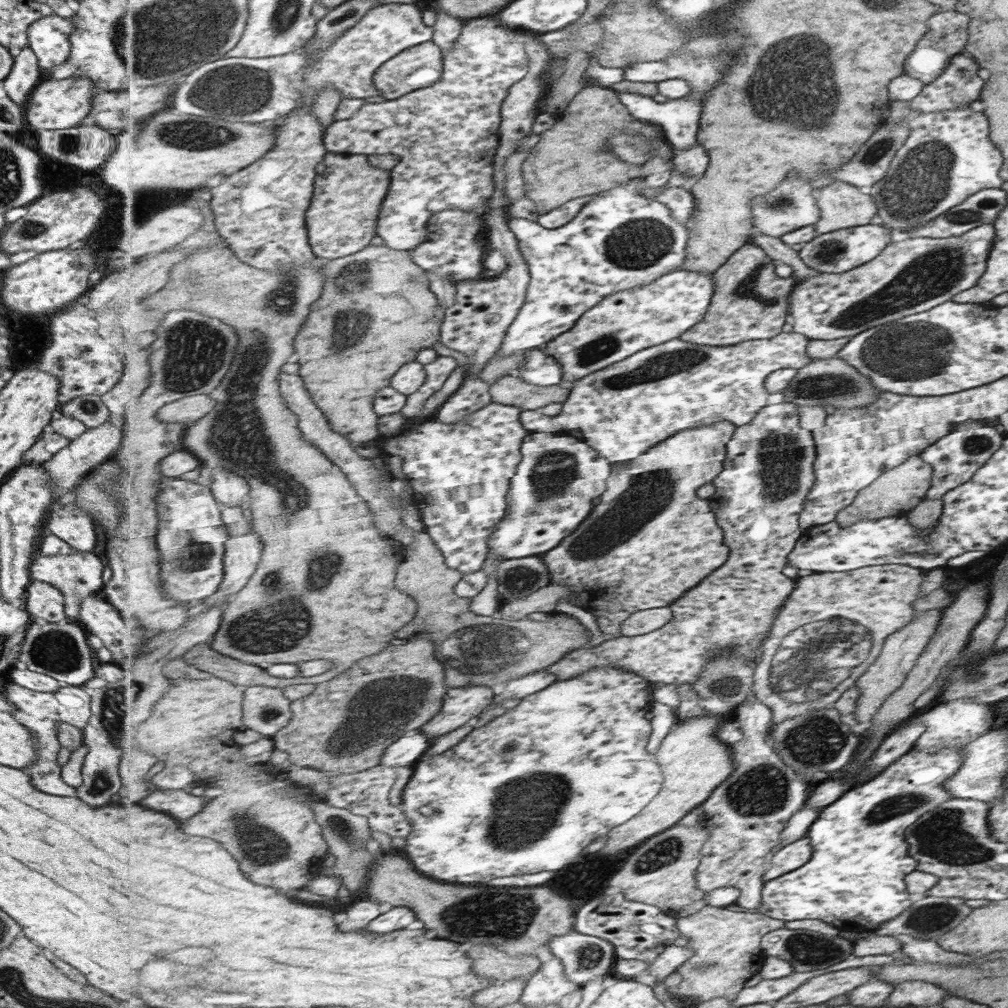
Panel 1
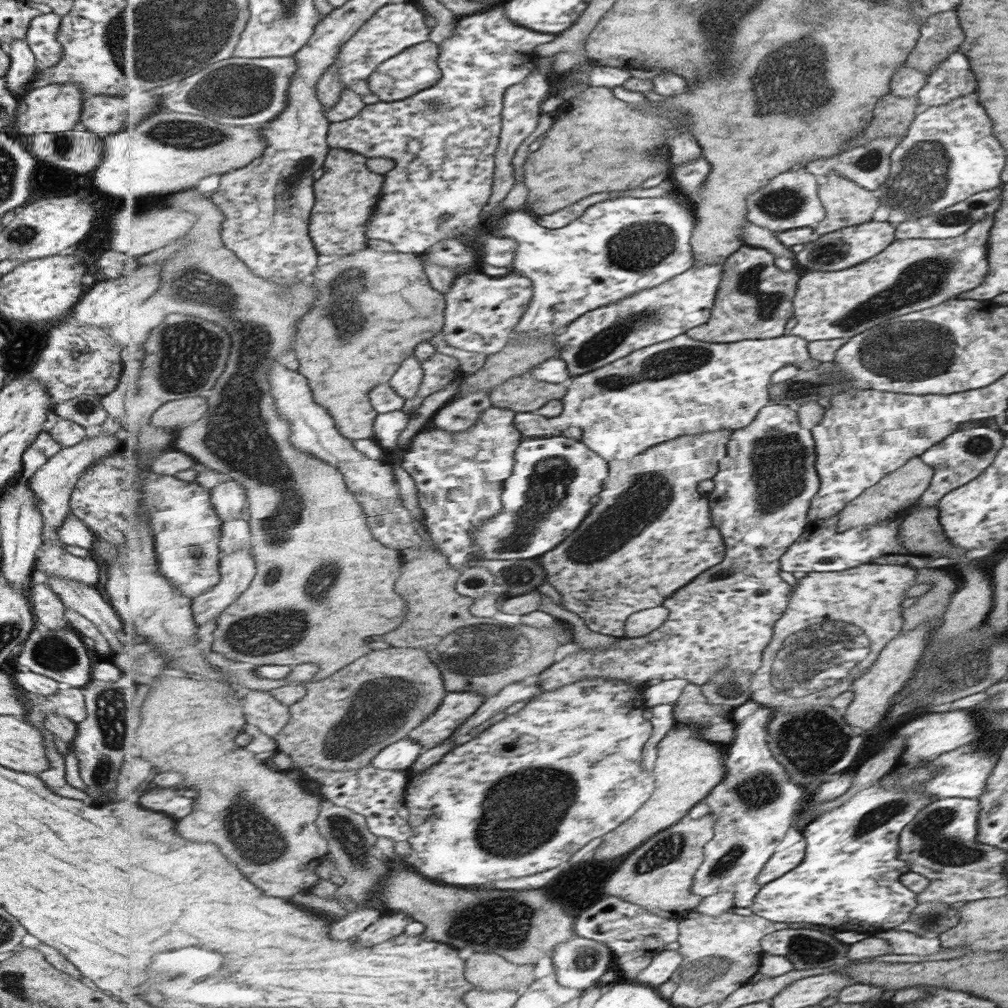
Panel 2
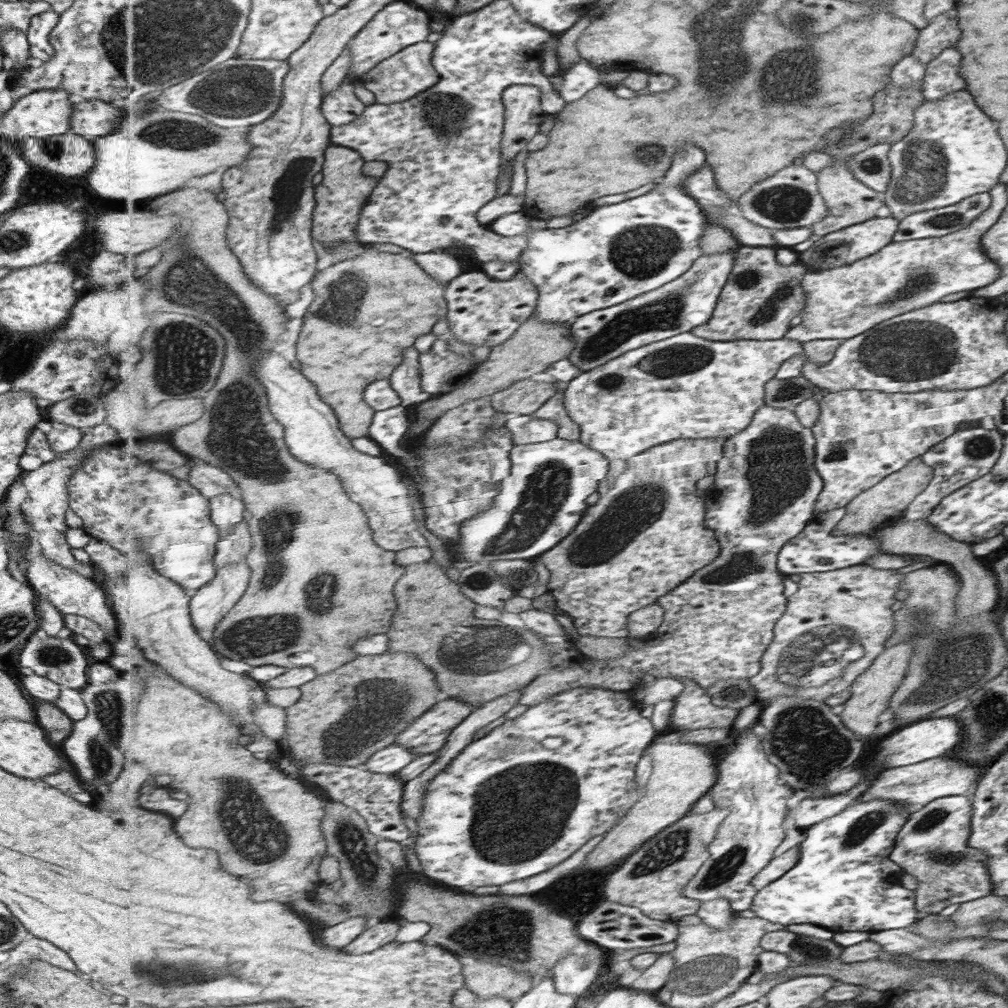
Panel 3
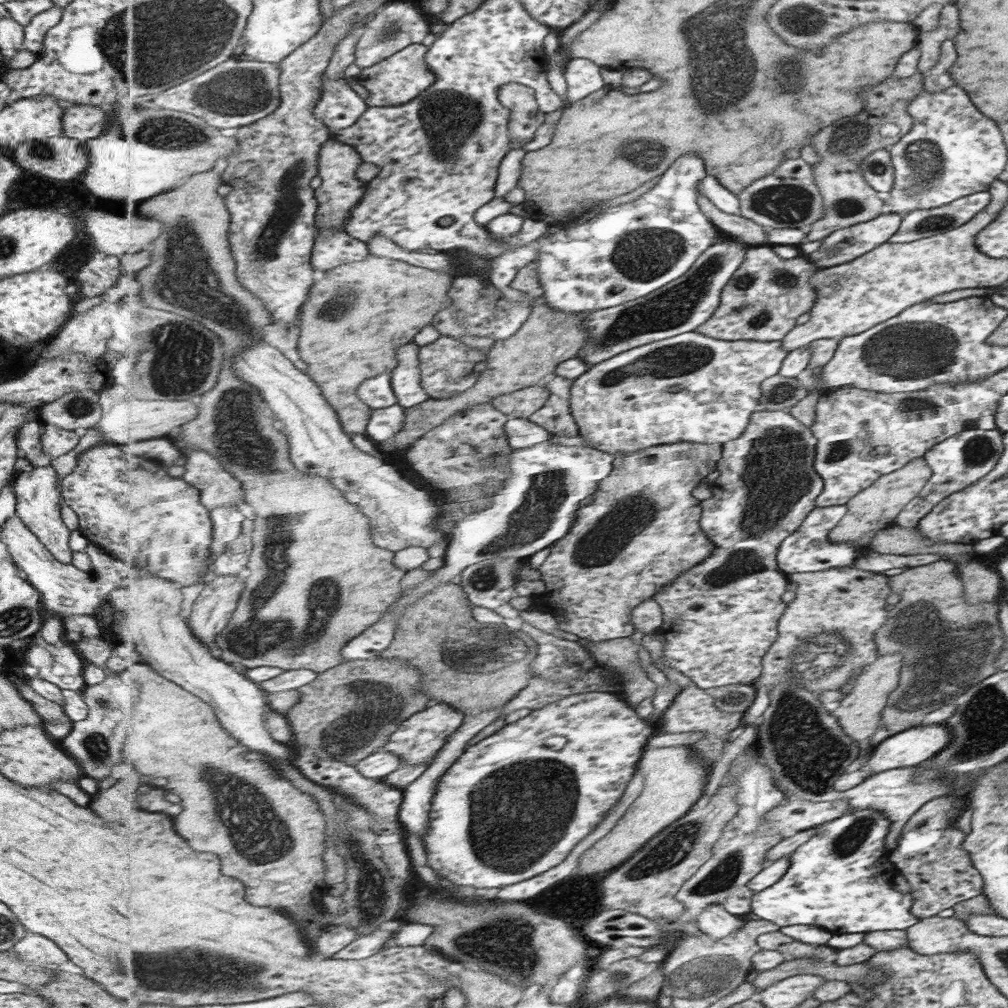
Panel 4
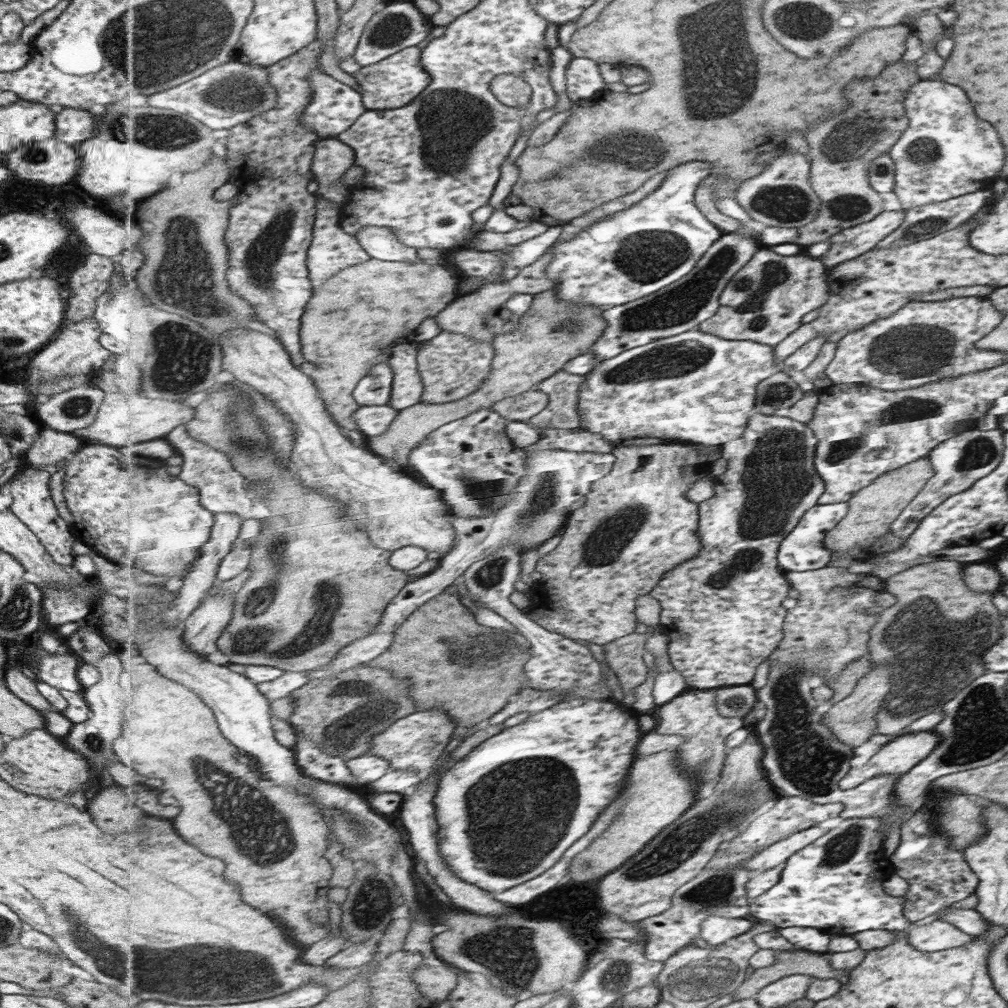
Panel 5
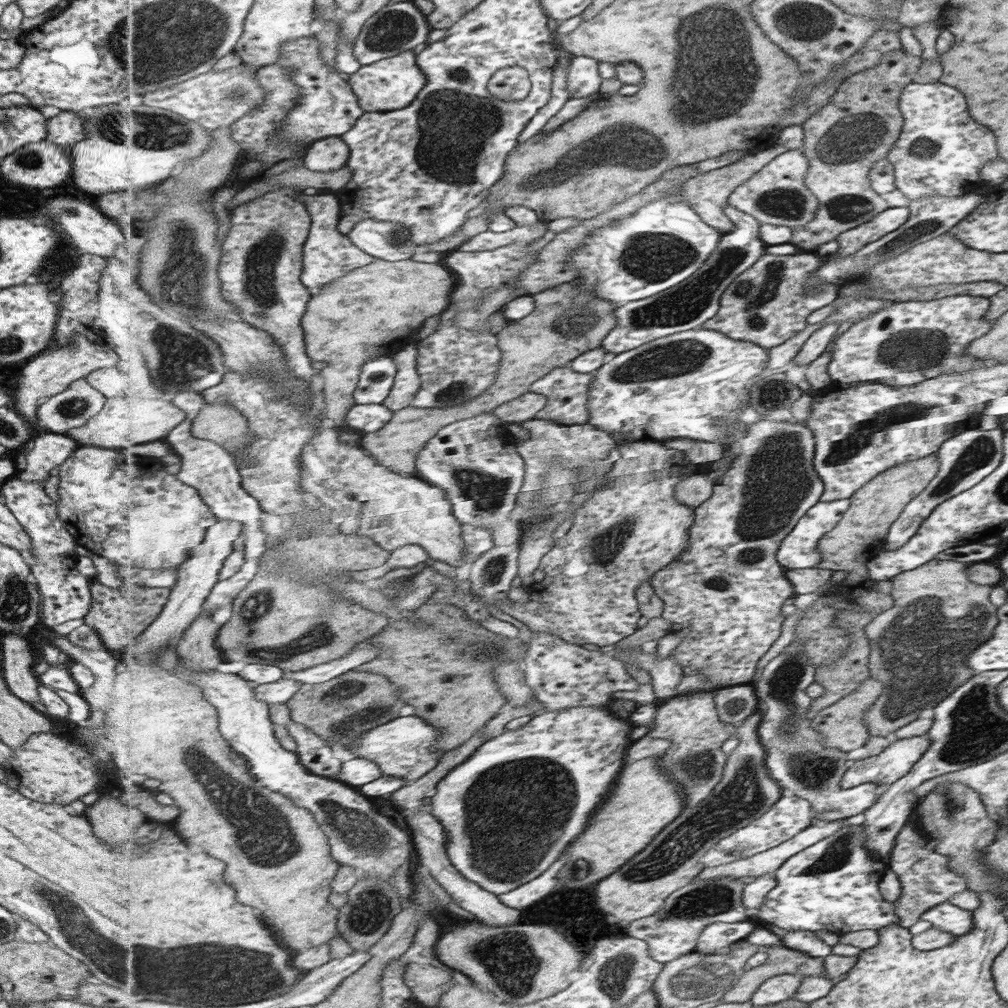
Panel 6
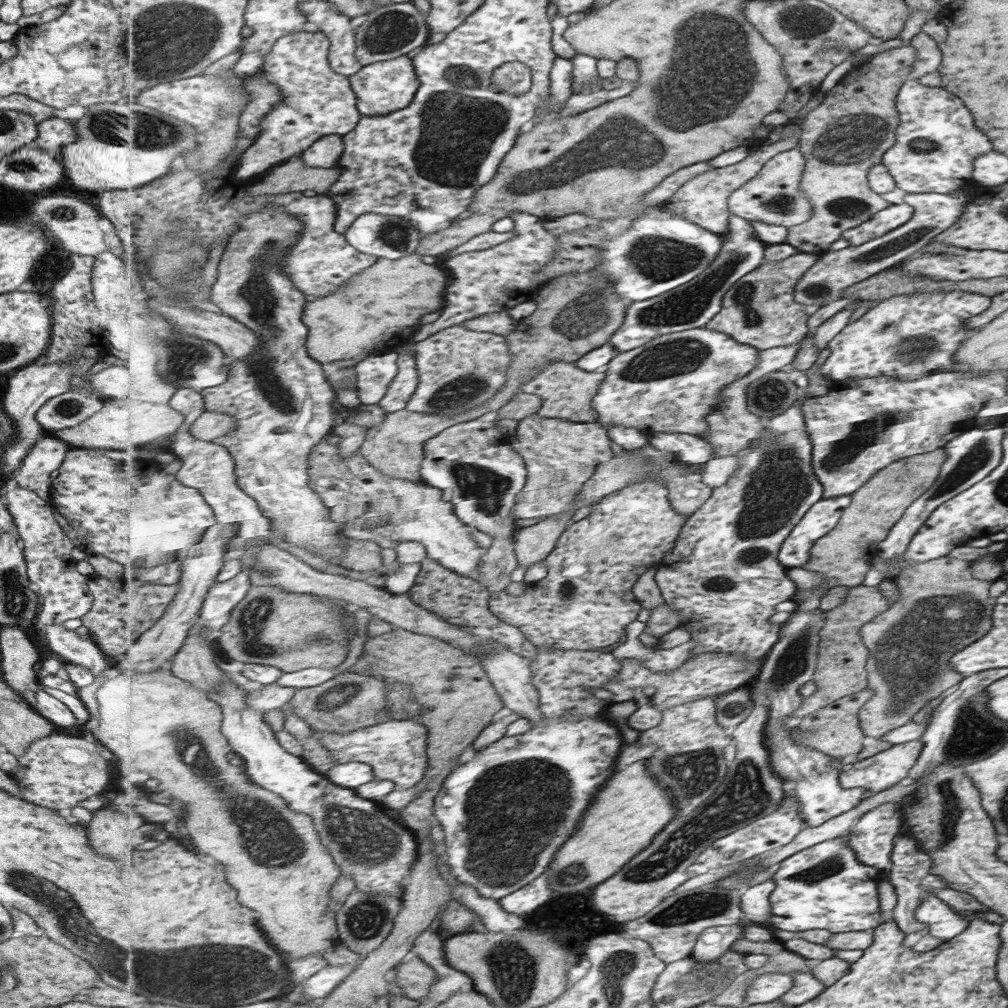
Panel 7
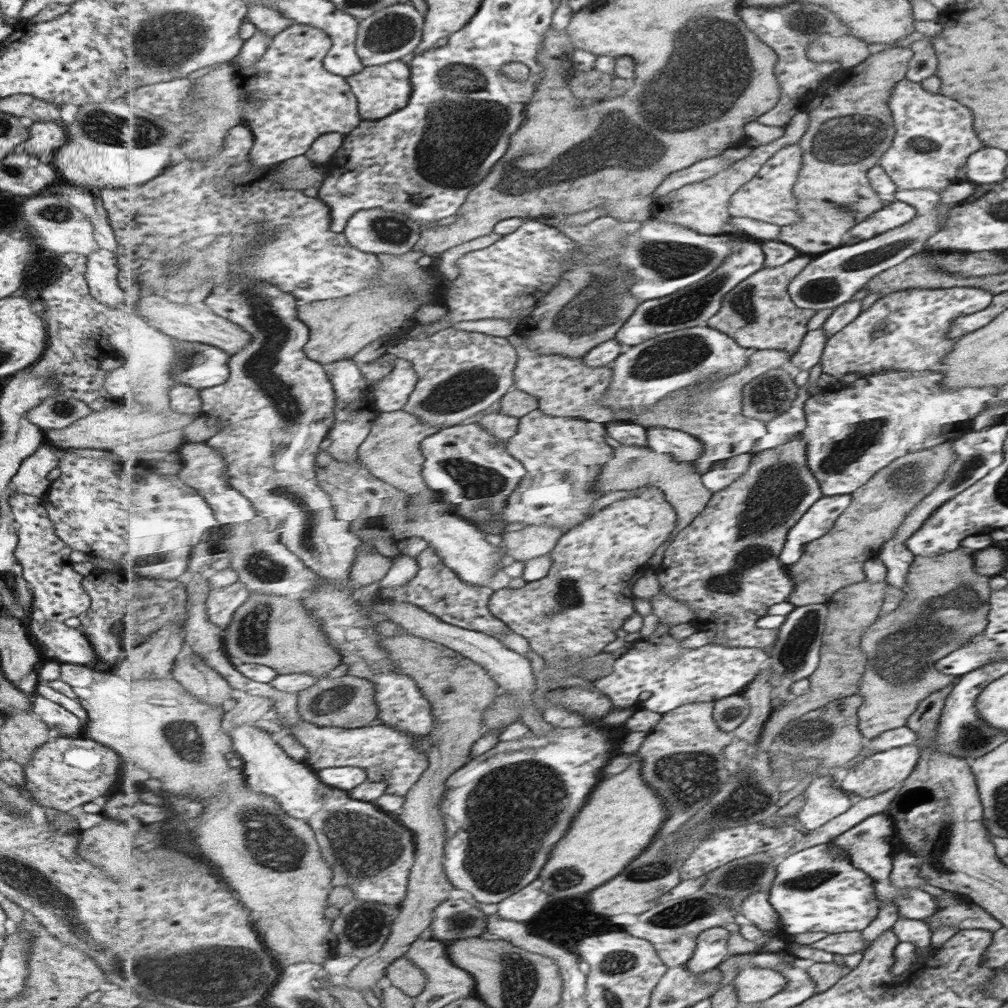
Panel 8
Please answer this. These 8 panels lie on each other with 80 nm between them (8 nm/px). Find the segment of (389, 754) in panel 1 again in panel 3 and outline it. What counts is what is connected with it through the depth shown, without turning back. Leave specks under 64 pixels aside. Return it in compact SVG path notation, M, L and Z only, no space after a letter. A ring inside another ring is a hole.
M393 743L393 746L385 747L385 750L378 750L363 766L376 773L395 775L409 766L416 757L411 747Z

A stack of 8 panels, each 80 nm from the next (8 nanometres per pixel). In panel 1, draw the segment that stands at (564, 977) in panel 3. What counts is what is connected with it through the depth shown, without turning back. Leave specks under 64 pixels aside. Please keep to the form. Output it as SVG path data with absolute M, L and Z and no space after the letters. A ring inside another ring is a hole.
M575 931L567 932L561 938L553 938L548 948L553 956L563 962L565 978L575 982L577 988L596 976L605 977L611 972L611 959L615 958L615 950L611 944Z

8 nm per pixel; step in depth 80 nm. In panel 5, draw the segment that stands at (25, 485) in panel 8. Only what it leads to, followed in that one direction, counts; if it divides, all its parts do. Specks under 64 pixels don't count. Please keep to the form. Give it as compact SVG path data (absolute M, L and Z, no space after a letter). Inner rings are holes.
M42 428L24 458L31 466L30 471L42 469L47 464L55 464L79 449L80 439L72 433L62 433L50 428Z

